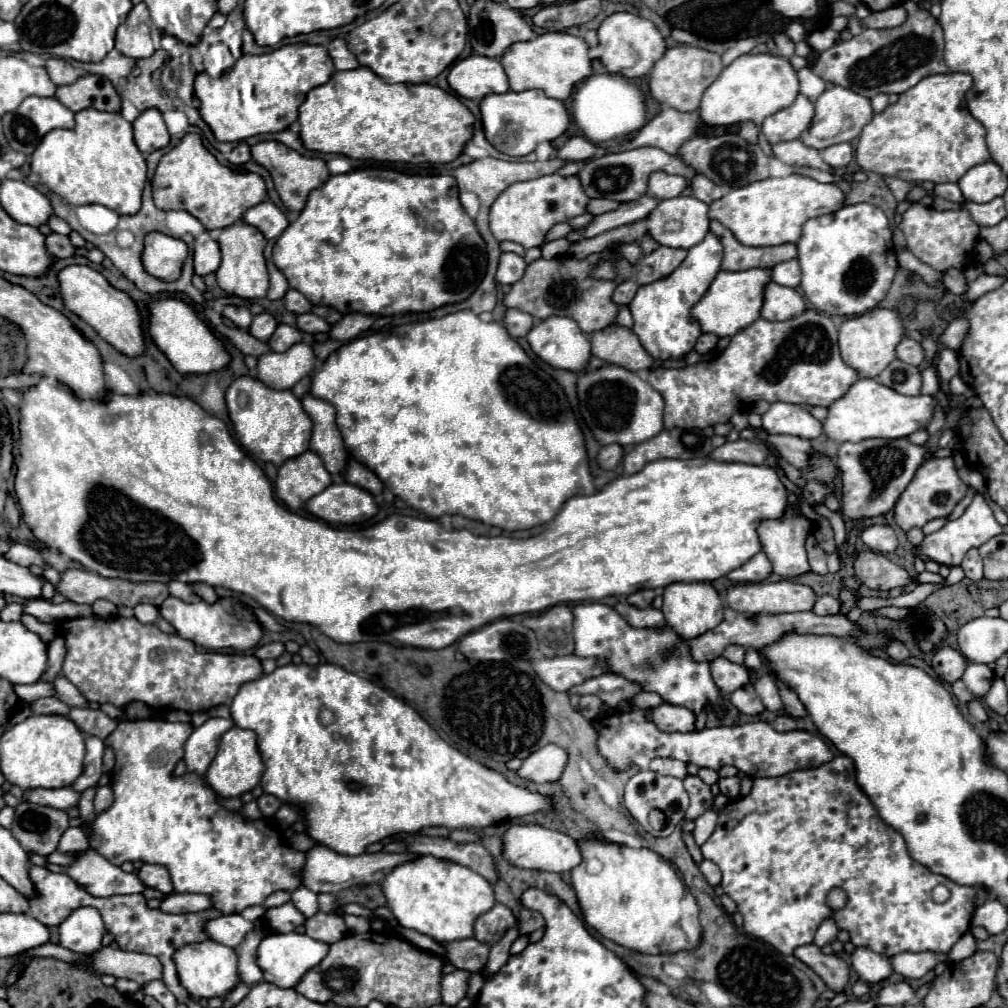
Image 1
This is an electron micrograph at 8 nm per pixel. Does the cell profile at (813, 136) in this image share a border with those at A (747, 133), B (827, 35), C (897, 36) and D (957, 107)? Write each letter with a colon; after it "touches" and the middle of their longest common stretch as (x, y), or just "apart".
A: apart
B: apart
C: touches (852, 90)
D: touches (864, 126)

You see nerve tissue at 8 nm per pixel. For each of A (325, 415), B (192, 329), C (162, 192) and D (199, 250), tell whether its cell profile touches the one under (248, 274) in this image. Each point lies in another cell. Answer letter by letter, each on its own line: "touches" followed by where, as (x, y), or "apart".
A: apart
B: apart
C: touches (231, 224)
D: touches (221, 256)

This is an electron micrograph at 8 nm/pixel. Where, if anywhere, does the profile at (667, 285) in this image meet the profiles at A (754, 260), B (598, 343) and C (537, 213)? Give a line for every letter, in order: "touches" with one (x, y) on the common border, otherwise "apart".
A: touches (722, 246)
B: touches (643, 346)
C: apart

